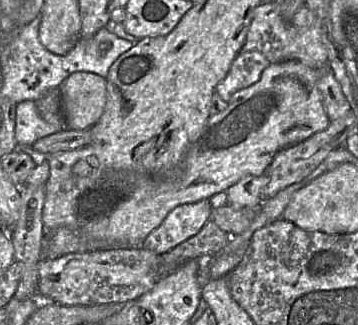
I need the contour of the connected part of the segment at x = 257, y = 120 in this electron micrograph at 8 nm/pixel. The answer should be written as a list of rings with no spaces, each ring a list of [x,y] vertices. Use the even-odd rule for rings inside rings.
[[[296,60],[269,65],[262,72],[259,81],[234,93],[224,111],[210,115],[200,136],[184,158],[165,172],[122,172],[111,165],[110,160],[99,162],[90,145],[46,154],[50,174],[45,183],[46,196],[42,212],[45,231],[64,227],[88,238],[115,242],[119,249],[141,247],[147,236],[177,206],[209,200],[218,192],[226,192],[245,176],[262,175],[280,151],[325,130],[330,121],[317,80],[318,69]]]

